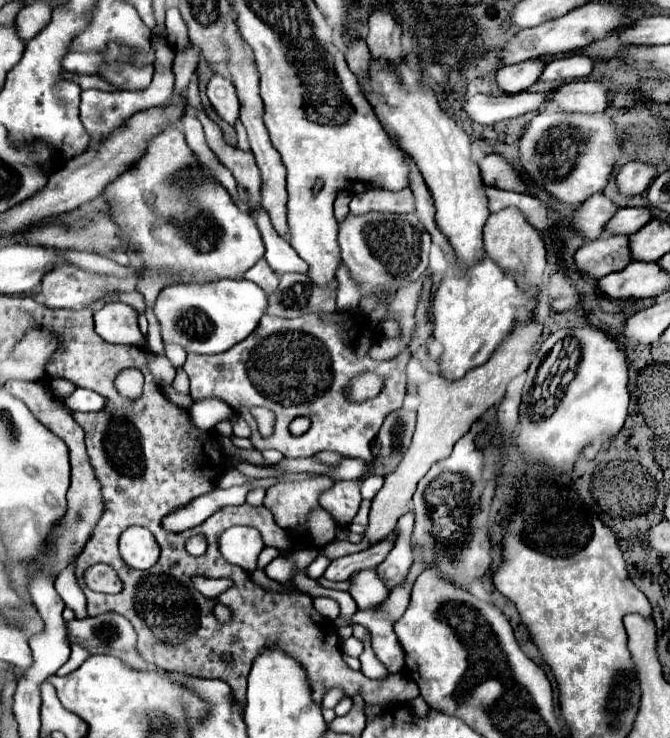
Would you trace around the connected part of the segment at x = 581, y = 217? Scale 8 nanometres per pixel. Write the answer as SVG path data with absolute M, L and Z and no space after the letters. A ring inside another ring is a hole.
M593 194L577 208L573 216L569 216L569 224L573 224L585 238L597 240L617 210L619 206L605 194Z

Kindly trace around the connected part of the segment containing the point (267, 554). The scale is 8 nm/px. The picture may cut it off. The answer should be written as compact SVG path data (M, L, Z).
M265 546L261 551L258 560L257 560L257 568L259 570L263 570L271 560L273 560L276 556L278 556L280 552L275 548L269 548L269 546Z

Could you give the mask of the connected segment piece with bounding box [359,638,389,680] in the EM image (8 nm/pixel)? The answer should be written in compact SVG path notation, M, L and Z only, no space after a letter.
M367 638L365 642L365 650L363 654L359 656L361 660L361 672L367 676L367 678L373 678L373 680L385 680L389 676L389 670L373 656L373 650L371 650L371 640Z

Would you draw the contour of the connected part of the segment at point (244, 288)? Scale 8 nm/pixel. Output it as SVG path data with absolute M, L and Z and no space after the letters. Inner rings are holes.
M215 280L209 284L173 284L165 286L155 302L155 316L161 324L163 342L175 342L185 348L185 352L195 354L219 354L229 350L233 344L247 338L259 324L267 310L267 298L259 286L249 280ZM199 312L201 324L193 326L193 334L179 328L185 314Z

